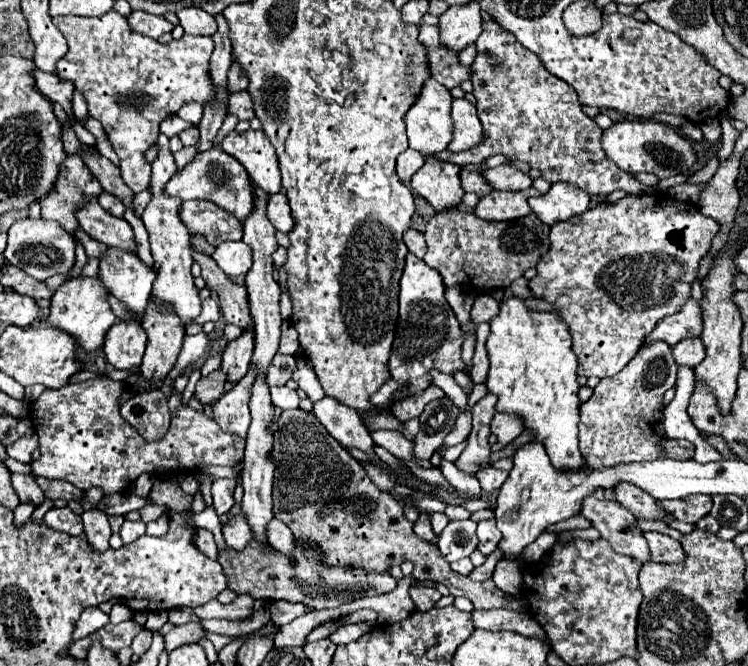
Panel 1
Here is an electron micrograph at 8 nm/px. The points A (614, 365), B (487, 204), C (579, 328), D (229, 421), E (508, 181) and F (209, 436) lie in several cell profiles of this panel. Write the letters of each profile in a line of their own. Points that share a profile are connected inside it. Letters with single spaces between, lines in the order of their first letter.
A C
B
D
E
F

